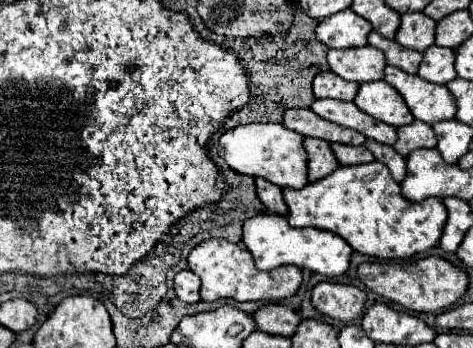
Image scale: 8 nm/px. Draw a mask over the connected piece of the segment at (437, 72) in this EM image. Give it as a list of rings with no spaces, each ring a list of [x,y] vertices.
[[[431,46],[423,52],[419,76],[423,80],[435,82],[435,84],[447,84],[449,80],[457,78],[453,62],[455,62],[455,50]]]

